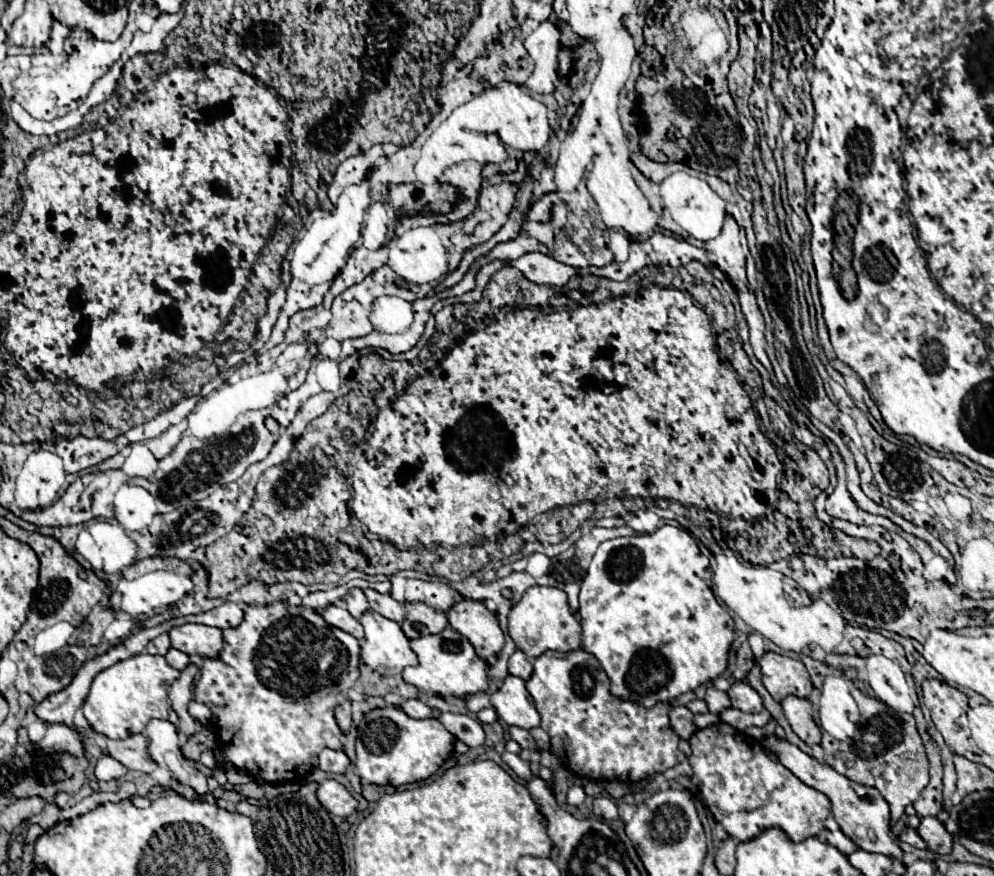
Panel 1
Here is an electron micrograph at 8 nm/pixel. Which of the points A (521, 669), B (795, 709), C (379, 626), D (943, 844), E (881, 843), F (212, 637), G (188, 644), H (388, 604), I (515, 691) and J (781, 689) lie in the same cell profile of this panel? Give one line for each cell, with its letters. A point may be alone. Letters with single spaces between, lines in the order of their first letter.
A
B
C
D
E
F G
H
I
J

